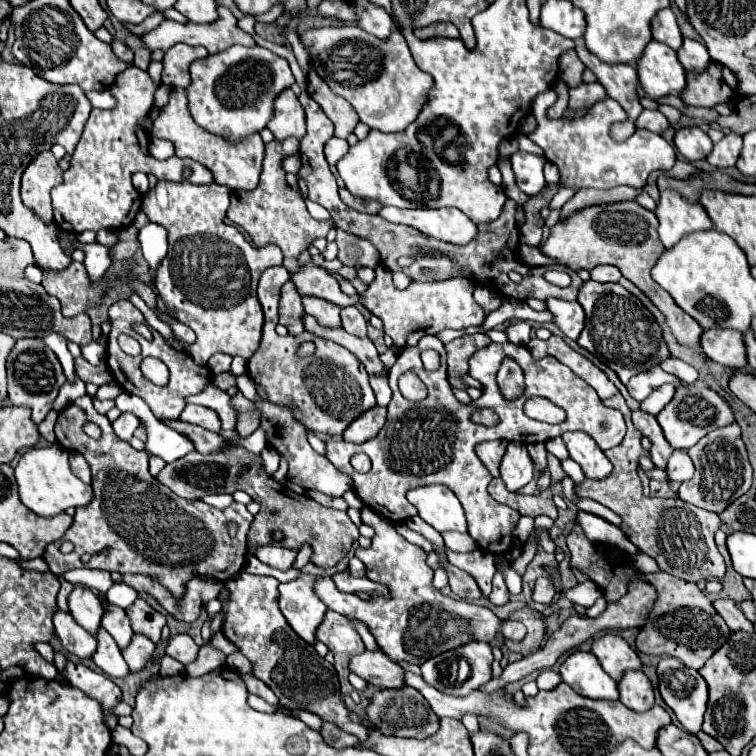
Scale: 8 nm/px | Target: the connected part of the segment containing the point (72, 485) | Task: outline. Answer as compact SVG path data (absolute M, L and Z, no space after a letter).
M52 444L48 448L30 448L22 454L18 466L14 468L22 504L26 504L38 516L56 516L66 508L86 506L92 500L92 488L78 480L68 464L68 450Z

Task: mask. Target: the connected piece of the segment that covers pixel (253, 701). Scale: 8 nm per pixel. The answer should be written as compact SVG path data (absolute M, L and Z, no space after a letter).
M248 692L248 704L250 704L254 710L264 710L264 712L278 712L278 708L270 706L270 704L268 704L264 698L260 698L260 696L252 694L252 692Z

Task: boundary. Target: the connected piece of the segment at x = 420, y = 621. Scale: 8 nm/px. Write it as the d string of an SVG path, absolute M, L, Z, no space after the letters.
M362 508L362 522L374 528L374 537L368 550L358 548L355 556L365 565L365 576L390 588L392 598L372 598L370 602L360 600L356 594L344 594L330 584L326 576L318 576L314 592L334 612L362 620L374 634L378 646L394 662L406 660L410 664L422 664L446 650L468 644L470 640L492 642L498 634L502 638L520 642L526 636L526 626L516 620L500 620L492 610L470 604L460 598L448 598L432 586L432 568L426 564L426 552L408 540L404 540L384 516L372 508Z

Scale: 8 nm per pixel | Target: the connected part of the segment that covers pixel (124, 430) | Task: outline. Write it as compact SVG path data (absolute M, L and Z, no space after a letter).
M130 412L122 414L116 422L112 422L116 436L118 436L120 440L124 440L124 442L130 442L130 440L132 440L132 434L134 434L134 430L138 428L138 424L140 424L140 420L138 420L134 414L130 414Z

